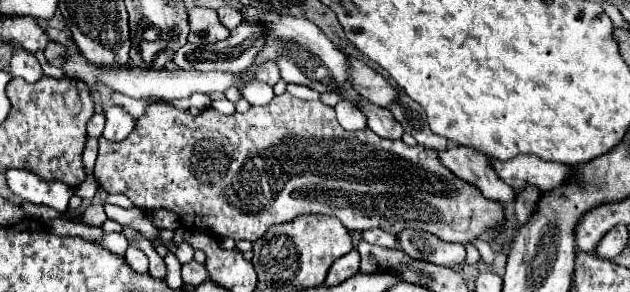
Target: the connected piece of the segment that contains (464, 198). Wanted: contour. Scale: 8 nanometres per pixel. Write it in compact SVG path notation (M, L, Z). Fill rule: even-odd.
M288 91L282 95L276 95L268 105L264 107L250 107L246 113L232 113L232 115L222 115L216 109L206 109L200 111L200 115L190 115L188 111L176 109L172 105L166 103L154 103L148 105L146 113L136 121L134 131L120 143L110 143L104 137L98 137L100 143L100 153L96 159L96 167L94 167L94 175L98 179L98 183L104 187L104 191L108 193L124 193L136 207L146 209L146 211L154 211L158 207L166 207L174 213L178 213L180 223L188 229L188 231L206 231L212 235L226 235L232 237L234 241L238 239L248 239L248 241L256 241L260 239L272 225L278 223L286 223L296 219L298 215L330 215L340 219L340 223L348 229L348 231L366 231L366 229L374 229L380 227L388 233L400 233L402 229L422 229L428 231L436 237L440 237L442 241L452 241L452 243L472 243L474 239L486 239L492 241L494 233L502 227L502 223L506 221L506 209L502 203L486 199L478 187L468 185L466 181L462 181L460 177L456 177L450 169L446 169L440 159L438 153L432 149L426 149L422 145L416 147L406 147L402 141L386 141L380 139L374 131L370 129L362 129L362 131L346 131L340 127L336 113L332 107L320 103L320 101L302 101L292 97Z

